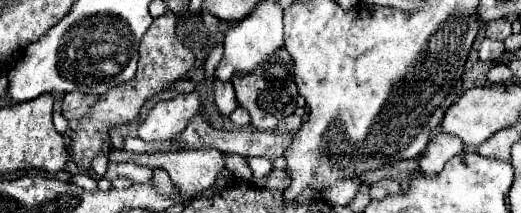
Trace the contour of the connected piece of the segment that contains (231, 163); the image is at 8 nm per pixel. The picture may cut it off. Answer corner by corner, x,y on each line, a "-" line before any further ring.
226,155
226,167
234,173
234,177
236,177
236,179
244,179
244,181
248,181
248,179
250,179
250,169
248,169
246,161
242,161
242,157

